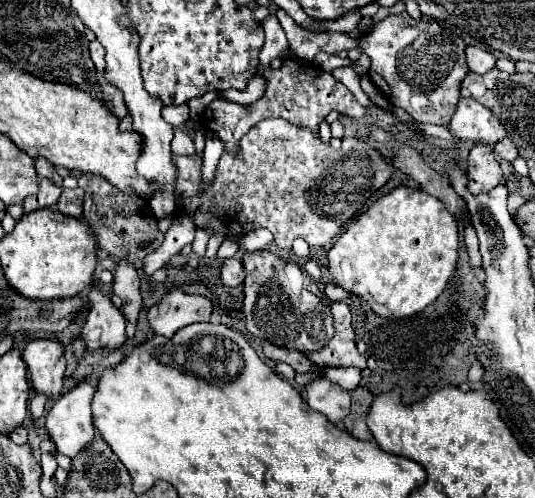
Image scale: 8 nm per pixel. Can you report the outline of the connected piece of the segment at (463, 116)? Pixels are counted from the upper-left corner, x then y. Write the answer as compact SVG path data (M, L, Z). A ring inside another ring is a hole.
M460 99L458 109L450 121L450 131L454 137L472 143L484 139L494 145L506 137L506 129L498 117L476 99Z

